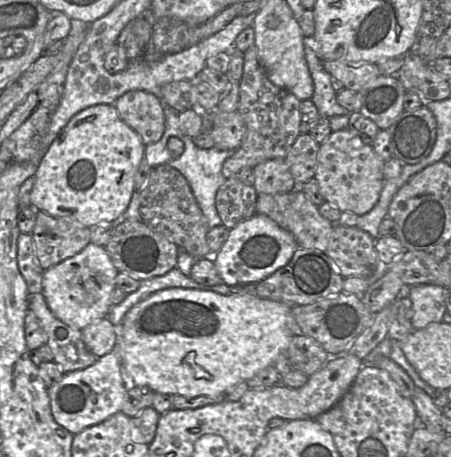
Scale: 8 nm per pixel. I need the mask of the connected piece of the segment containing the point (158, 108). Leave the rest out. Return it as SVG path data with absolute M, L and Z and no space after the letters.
M141 90L128 91L113 105L122 120L140 136L145 145L158 142L163 136L164 106L154 94Z

